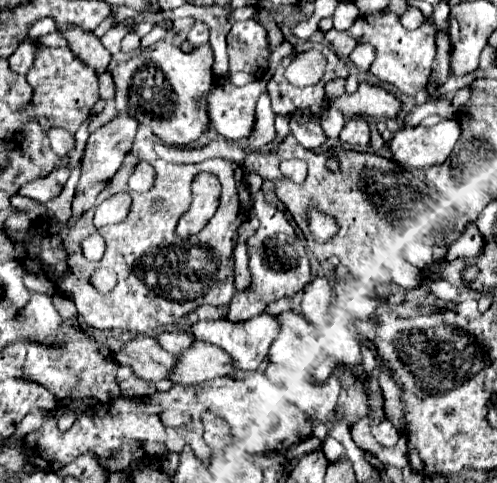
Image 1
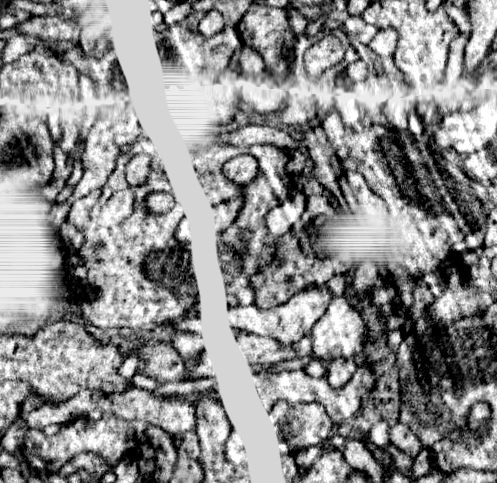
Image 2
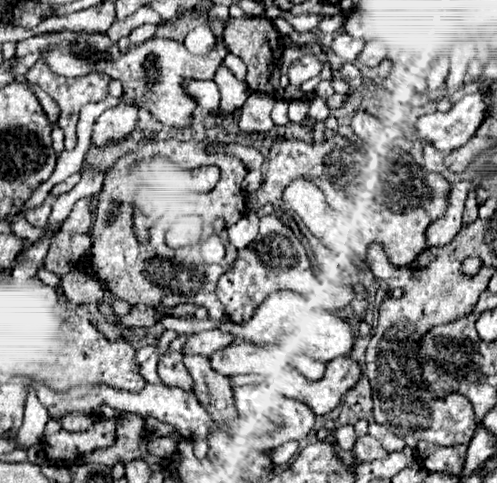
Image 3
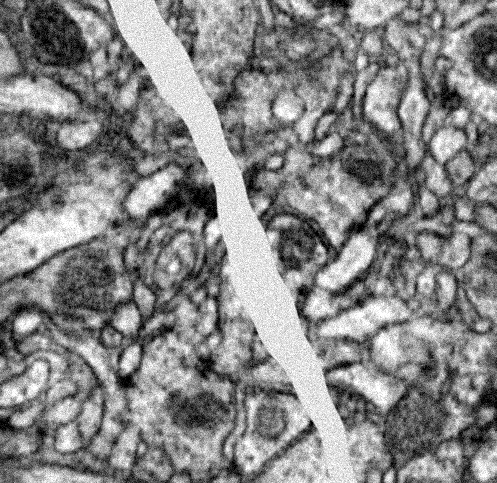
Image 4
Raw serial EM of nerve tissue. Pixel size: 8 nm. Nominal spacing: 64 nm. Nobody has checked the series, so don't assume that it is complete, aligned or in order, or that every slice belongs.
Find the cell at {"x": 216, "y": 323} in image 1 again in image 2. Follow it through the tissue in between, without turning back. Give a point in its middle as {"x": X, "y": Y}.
{"x": 290, "y": 322}

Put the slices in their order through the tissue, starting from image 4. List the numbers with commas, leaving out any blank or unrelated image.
4, 3, 2, 1

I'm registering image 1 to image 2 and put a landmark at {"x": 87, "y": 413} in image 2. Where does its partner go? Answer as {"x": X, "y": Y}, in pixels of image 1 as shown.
{"x": 95, "y": 410}

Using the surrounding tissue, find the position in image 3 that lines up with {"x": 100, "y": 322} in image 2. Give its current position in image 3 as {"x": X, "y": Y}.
{"x": 105, "y": 322}

